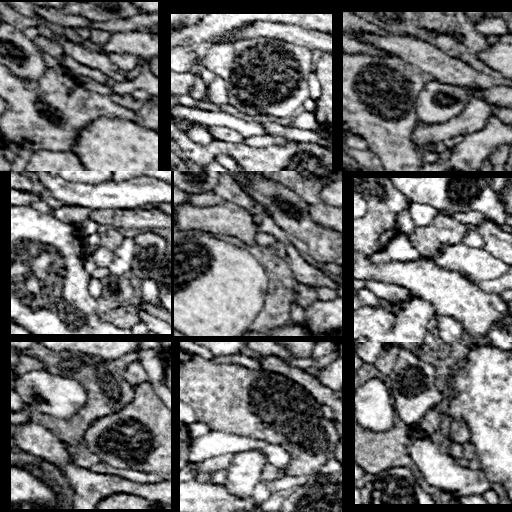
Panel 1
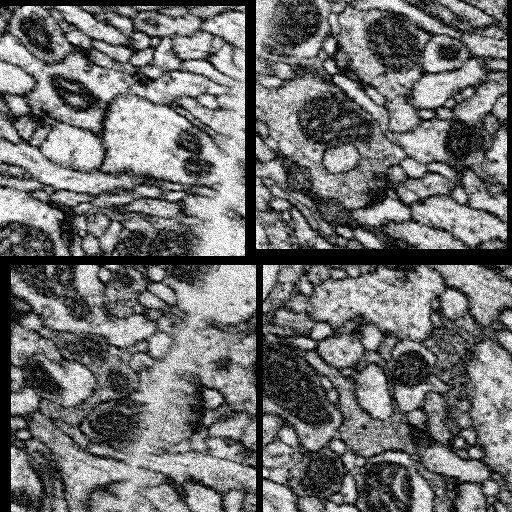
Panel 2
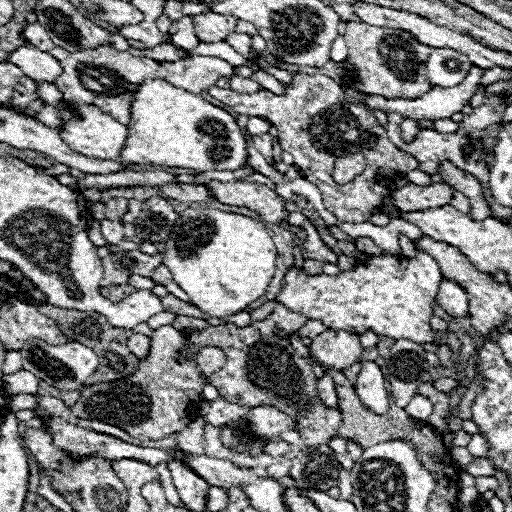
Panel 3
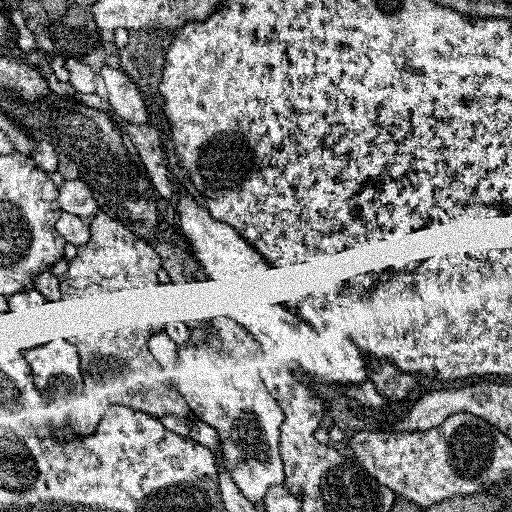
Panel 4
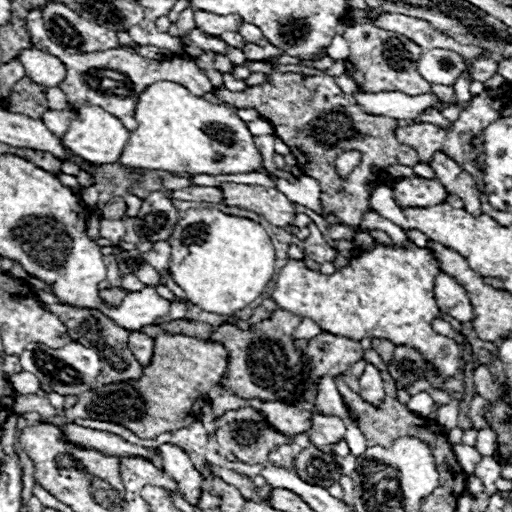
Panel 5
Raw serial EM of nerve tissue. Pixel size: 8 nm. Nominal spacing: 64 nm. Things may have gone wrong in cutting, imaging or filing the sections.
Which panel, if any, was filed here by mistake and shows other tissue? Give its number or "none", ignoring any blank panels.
4

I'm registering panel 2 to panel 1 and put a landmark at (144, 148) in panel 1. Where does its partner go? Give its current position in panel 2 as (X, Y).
(159, 126)

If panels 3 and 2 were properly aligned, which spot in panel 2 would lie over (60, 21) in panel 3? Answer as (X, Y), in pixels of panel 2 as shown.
(39, 38)

